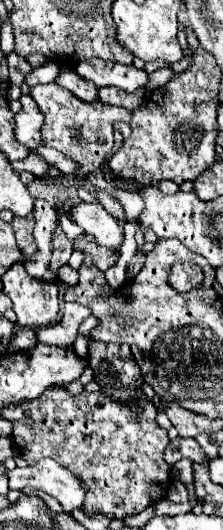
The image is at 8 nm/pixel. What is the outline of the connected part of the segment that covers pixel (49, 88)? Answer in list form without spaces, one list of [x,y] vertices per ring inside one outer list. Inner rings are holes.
[[[56,83],[36,85],[36,87],[32,87],[30,95],[32,95],[32,99],[38,103],[40,111],[42,111],[42,113],[44,113],[44,117],[46,117],[44,127],[42,127],[42,143],[44,143],[46,147],[54,147],[54,149],[58,149],[62,155],[66,155],[66,157],[70,157],[72,161],[76,161],[76,163],[80,165],[80,167],[78,167],[78,171],[76,171],[76,177],[78,177],[78,179],[84,179],[84,177],[86,177],[86,175],[90,175],[92,171],[100,169],[102,161],[104,161],[107,155],[112,152],[112,148],[114,146],[114,122],[121,121],[123,114],[127,113],[130,114],[130,119],[132,119],[132,113],[129,111],[127,112],[127,110],[118,111],[120,108],[116,106],[101,106],[104,104],[99,101],[97,101],[97,103],[83,102],[72,95],[70,91],[66,91],[66,89],[62,89],[60,85],[56,85]],[[100,137],[105,137],[104,144],[100,144],[98,142]]]

